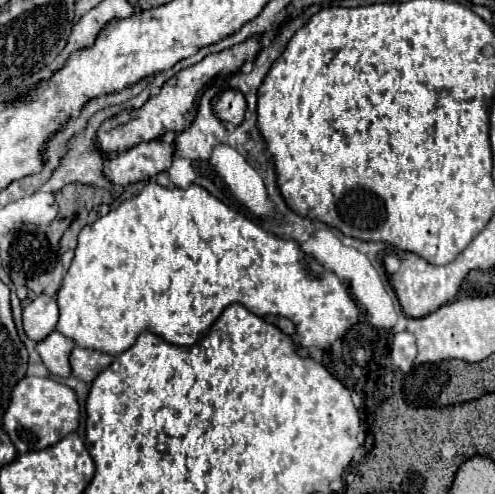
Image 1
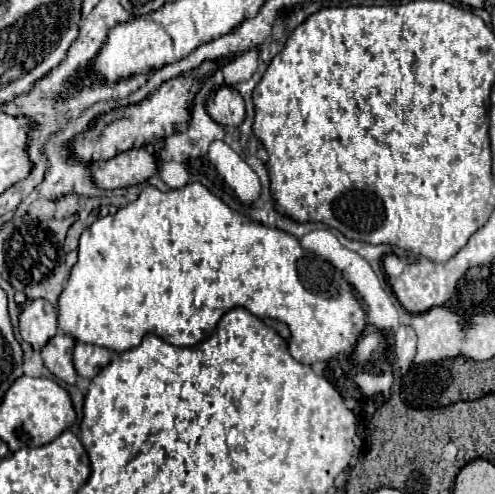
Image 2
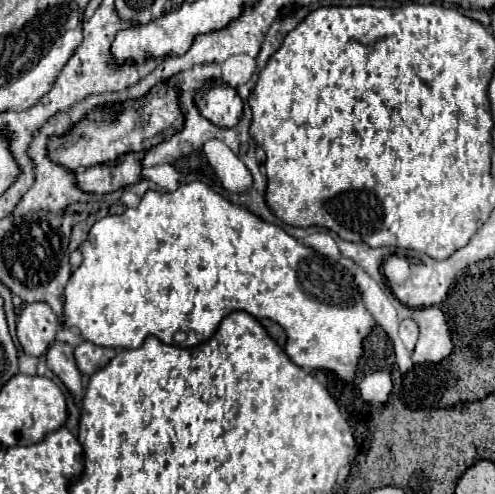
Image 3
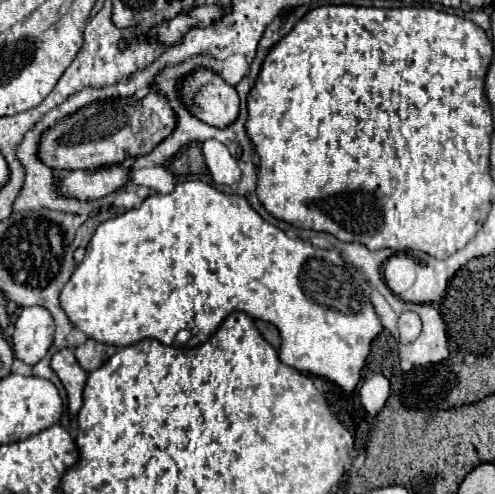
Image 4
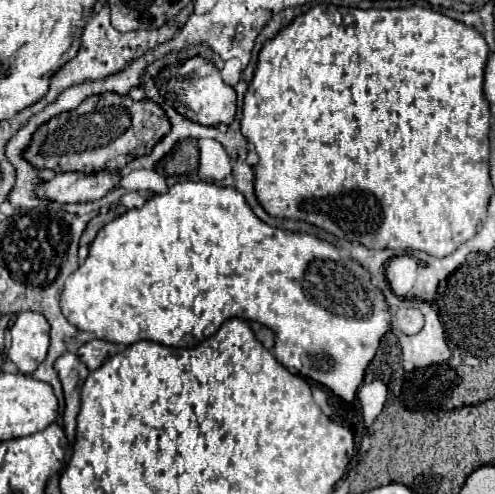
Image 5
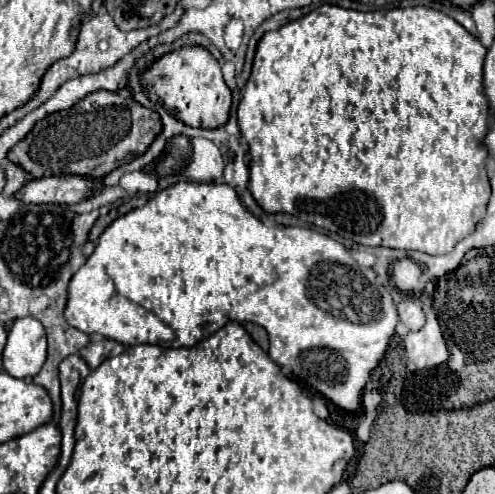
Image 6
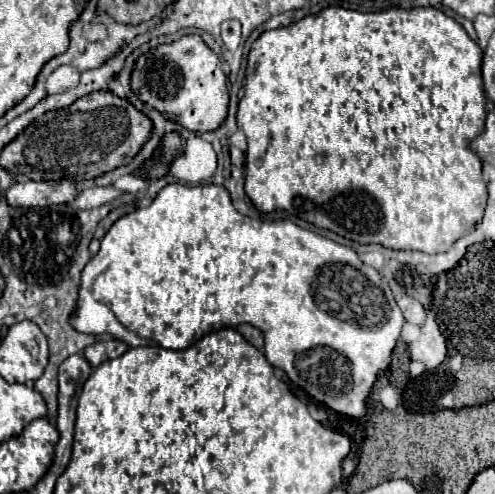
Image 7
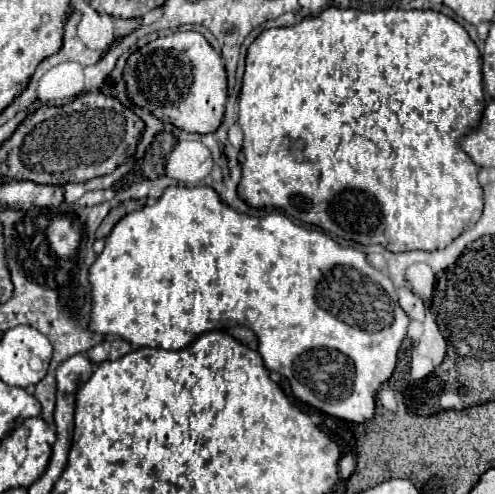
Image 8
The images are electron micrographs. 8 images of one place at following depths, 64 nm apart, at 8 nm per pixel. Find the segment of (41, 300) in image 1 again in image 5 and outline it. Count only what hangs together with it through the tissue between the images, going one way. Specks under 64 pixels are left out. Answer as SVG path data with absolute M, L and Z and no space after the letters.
M22 312L12 326L12 348L6 352L20 372L32 374L46 358L50 346L50 324L40 312Z

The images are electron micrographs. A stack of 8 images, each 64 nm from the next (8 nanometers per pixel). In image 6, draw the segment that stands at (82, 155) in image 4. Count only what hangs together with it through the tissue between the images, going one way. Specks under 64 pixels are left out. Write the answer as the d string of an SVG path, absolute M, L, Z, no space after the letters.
M100 90L94 94L88 94L84 100L80 100L74 108L54 112L52 116L40 120L32 132L16 146L12 148L12 160L20 164L26 172L32 174L32 178L42 178L42 176L56 176L56 174L78 174L78 176L92 176L102 178L116 170L118 166L124 166L132 162L136 156L134 154L144 154L150 144L154 142L154 126L156 126L156 136L162 132L162 122L156 110L146 108L138 104L132 98L124 98L118 92L108 92Z

